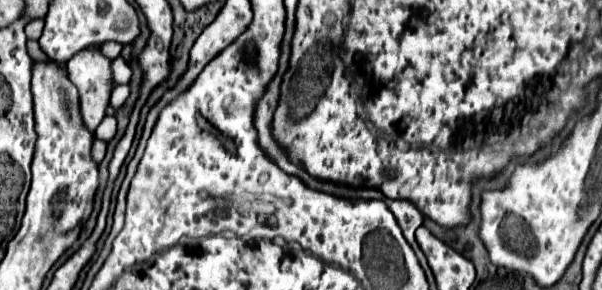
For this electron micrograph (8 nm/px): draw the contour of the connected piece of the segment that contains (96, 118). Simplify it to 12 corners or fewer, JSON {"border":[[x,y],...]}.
{"border":[[81,50],[66,62],[84,126],[94,133],[112,92],[110,60]]}

